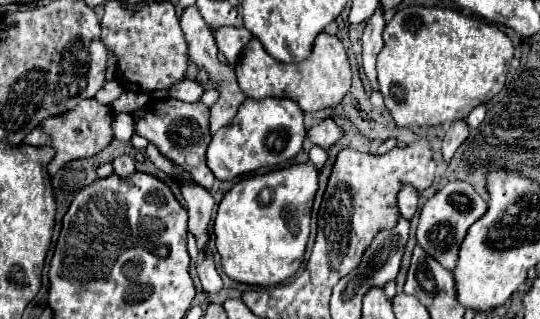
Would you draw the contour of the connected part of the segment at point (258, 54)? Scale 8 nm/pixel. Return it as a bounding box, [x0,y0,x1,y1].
[234,32,352,112]

